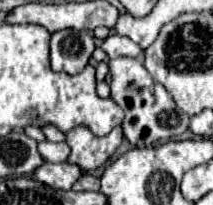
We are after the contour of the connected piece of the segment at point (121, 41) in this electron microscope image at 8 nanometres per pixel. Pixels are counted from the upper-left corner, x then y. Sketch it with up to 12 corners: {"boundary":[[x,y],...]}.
{"boundary":[[109,34],[101,48],[109,58],[139,58],[141,48],[127,36]]}

